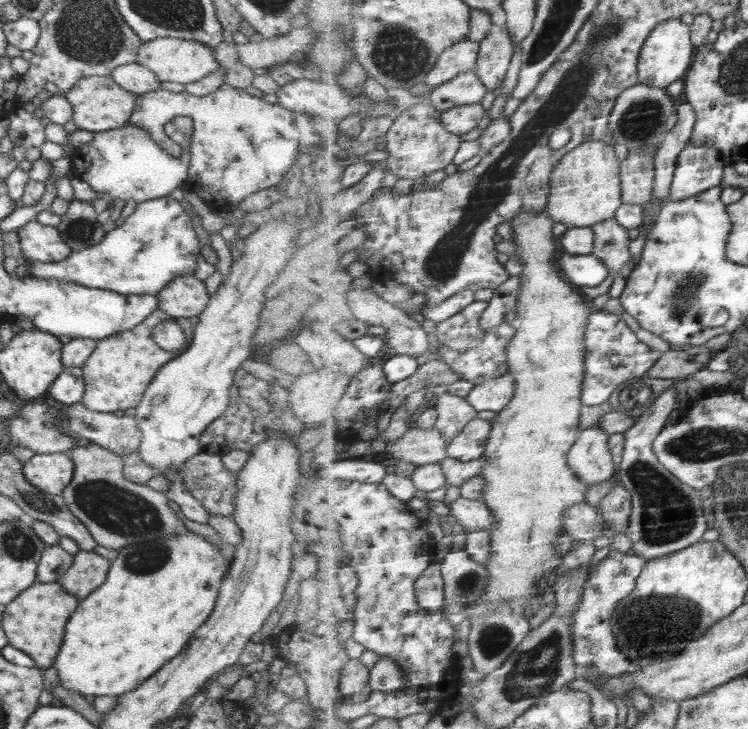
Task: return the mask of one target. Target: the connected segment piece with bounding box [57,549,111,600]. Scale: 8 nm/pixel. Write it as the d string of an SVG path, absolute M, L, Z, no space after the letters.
M80 549L73 555L70 568L57 582L66 592L82 600L105 581L110 565L111 561L96 554L93 550Z

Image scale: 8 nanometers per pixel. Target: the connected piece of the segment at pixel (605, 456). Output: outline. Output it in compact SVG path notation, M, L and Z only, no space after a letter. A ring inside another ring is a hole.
M594 426L582 432L581 438L570 451L569 465L584 482L594 486L619 473L610 438L612 436L602 427Z

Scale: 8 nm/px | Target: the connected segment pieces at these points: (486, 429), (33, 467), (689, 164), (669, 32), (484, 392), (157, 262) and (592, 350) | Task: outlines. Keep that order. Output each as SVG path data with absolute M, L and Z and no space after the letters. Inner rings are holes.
M476 418L454 441L449 443L449 456L462 462L478 460L485 456L487 443L492 435L491 420Z
M40 453L23 464L26 482L36 490L50 495L62 495L70 485L74 463L65 453Z
M689 142L676 166L671 200L692 198L722 185L729 164L722 150Z
M670 20L654 29L640 54L639 77L642 84L658 88L668 88L672 82L680 80L686 70L691 70L694 58L693 30L682 20Z
M509 372L478 384L472 393L467 397L467 400L476 407L480 412L484 410L492 410L492 412L500 414L516 395L516 380Z
M168 195L137 203L134 212L125 219L120 226L106 232L98 244L71 251L69 257L59 263L31 261L23 257L30 276L69 280L118 294L156 297L174 278L195 273L201 245L192 227L192 219L178 201Z
M598 310L592 313L586 334L588 352L586 352L586 382L582 403L588 407L605 402L612 403L610 396L614 394L614 390L642 380L664 354L642 342L636 331L634 332L620 315L612 311Z

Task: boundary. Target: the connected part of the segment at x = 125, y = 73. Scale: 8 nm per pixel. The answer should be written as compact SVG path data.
M138 63L117 66L112 71L111 77L118 86L136 95L158 90L161 83L149 68Z

